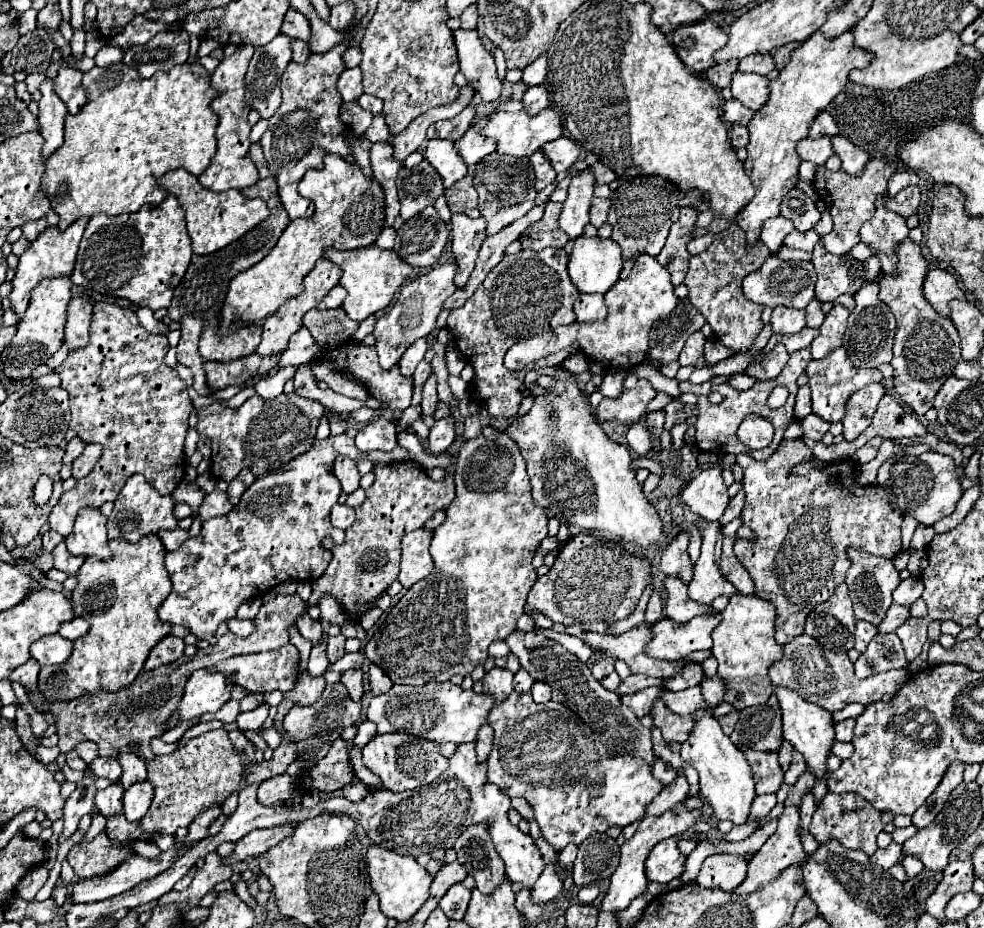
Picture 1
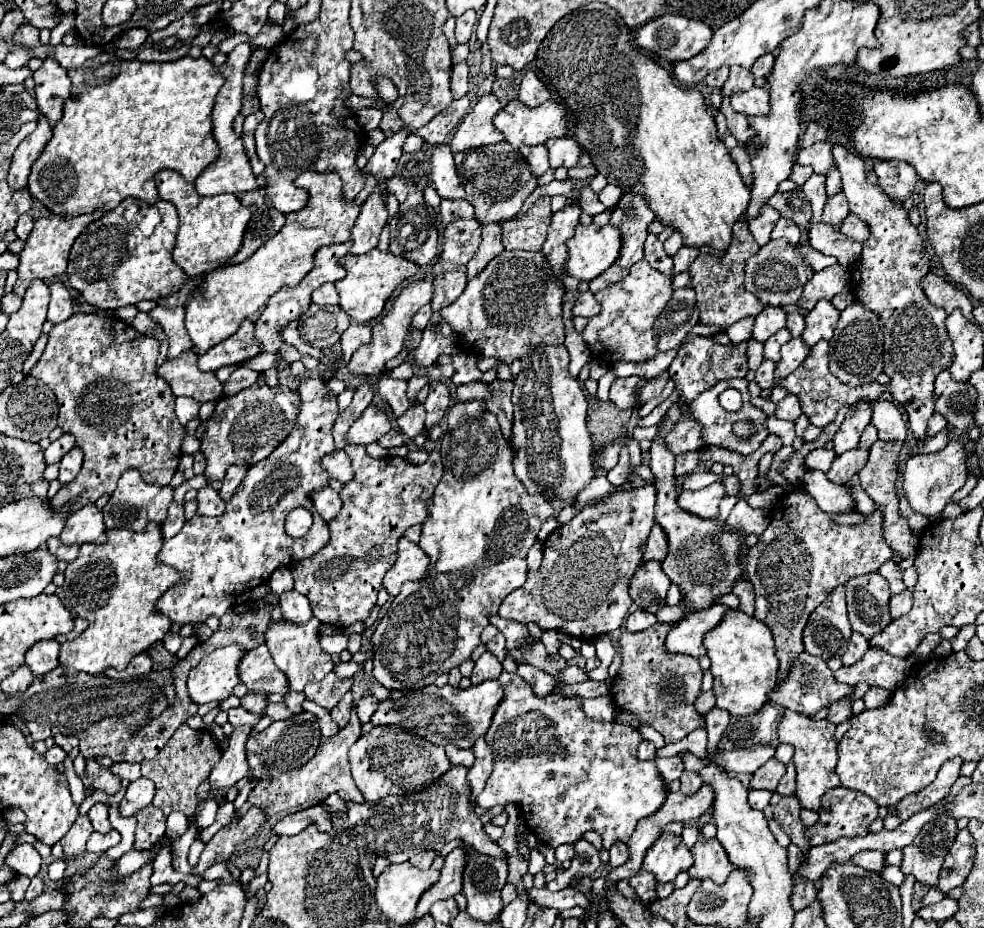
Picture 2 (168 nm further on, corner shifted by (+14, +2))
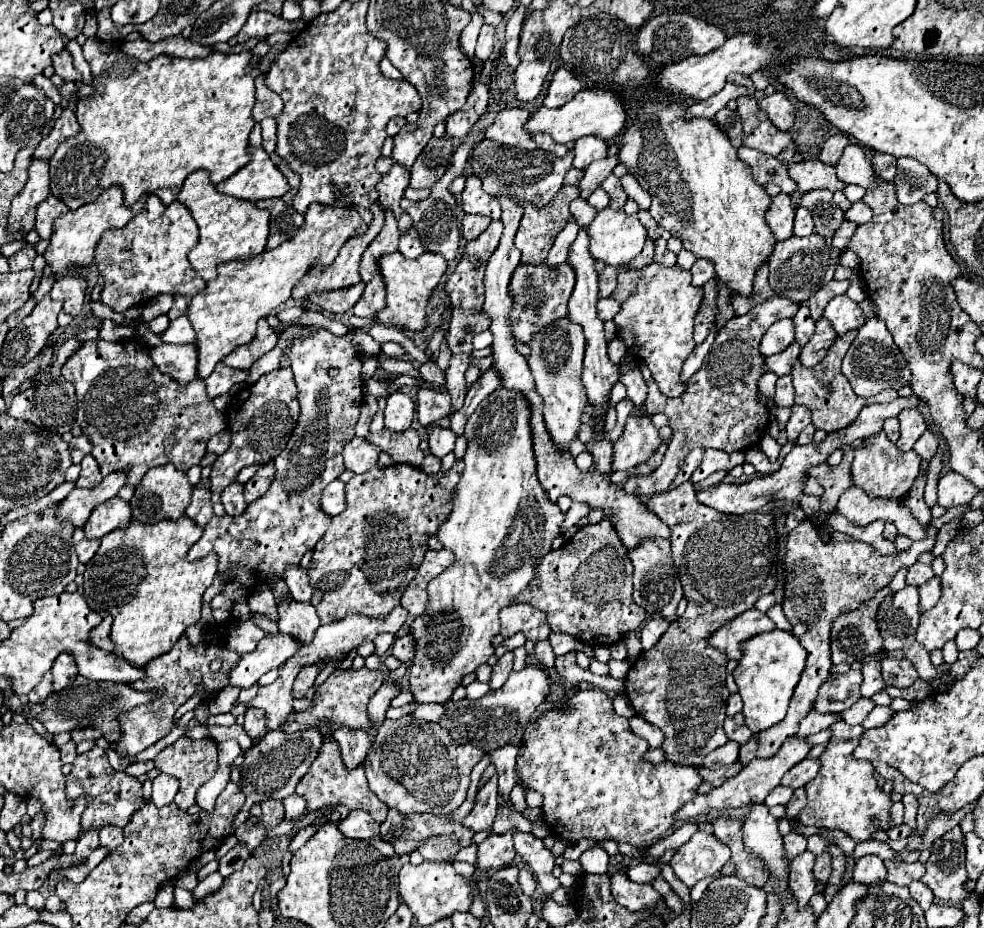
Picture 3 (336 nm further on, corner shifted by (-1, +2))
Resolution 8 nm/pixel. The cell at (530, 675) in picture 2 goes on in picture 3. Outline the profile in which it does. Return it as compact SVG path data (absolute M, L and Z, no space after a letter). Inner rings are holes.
M541 640L535 644L535 658L539 664L543 664L543 668L553 668L553 660L555 660L555 654L553 654L553 648L549 644L549 640Z

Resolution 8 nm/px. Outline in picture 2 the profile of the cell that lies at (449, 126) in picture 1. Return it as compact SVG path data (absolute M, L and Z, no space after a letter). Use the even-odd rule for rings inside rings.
M464 96L460 100L454 100L444 112L440 112L428 124L424 124L418 130L414 130L414 134L420 136L430 146L444 144L446 136L456 130L456 126L462 122L462 118L468 114L468 110L470 110L468 96Z

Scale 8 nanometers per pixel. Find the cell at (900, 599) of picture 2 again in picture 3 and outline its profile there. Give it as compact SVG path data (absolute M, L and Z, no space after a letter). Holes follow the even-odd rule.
M933 576L925 584L921 584L919 586L919 594L921 594L923 612L933 608L939 602L939 598L941 598L941 576Z

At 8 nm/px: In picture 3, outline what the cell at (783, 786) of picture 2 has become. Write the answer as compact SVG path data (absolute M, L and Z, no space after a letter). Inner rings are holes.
M799 788L799 790L795 790L795 794L793 794L793 798L787 802L787 814L785 814L785 818L789 820L789 822L793 822L795 820L795 816L799 814L799 810L801 808L805 808L805 790L803 788Z

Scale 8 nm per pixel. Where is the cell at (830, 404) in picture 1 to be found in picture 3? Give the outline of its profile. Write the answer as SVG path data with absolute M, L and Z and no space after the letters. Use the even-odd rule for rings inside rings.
M849 330L843 336L837 336L837 340L829 348L827 356L815 368L805 368L799 360L793 364L791 378L793 378L793 386L795 386L795 402L803 404L803 406L807 406L811 410L813 426L817 430L825 430L825 432L843 430L843 428L847 428L859 416L863 406L875 404L875 402L893 402L897 398L897 390L885 390L885 392L881 392L877 396L871 396L871 398L861 398L861 396L857 396L851 390L849 382L841 374L841 360L847 354L849 342L853 342L855 336L857 336L857 330ZM827 386L831 388L831 392L827 392Z

